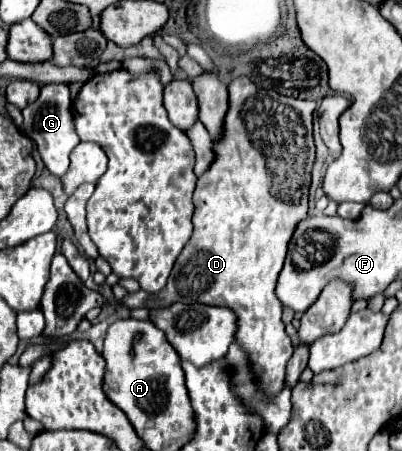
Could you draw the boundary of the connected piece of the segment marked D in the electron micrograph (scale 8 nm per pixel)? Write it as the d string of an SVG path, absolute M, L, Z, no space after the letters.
M245 75L229 83L229 109L223 119L223 133L219 139L213 141L215 159L209 165L209 169L197 179L197 189L193 193L195 229L191 239L183 247L181 255L177 257L167 285L157 295L129 293L119 303L129 309L133 307L163 309L177 301L189 299L189 303L205 303L205 305L233 309L237 313L237 325L239 325L235 339L249 353L259 383L267 393L271 393L271 391L279 391L279 383L283 383L285 379L285 365L293 355L293 343L285 333L285 325L281 321L283 305L275 295L275 283L283 267L291 235L295 233L299 221L307 217L311 169L315 161L315 143L313 143L311 127L313 127L313 111L317 103L283 97L277 91L271 93L271 97L261 89L257 93L255 91L257 85Z

